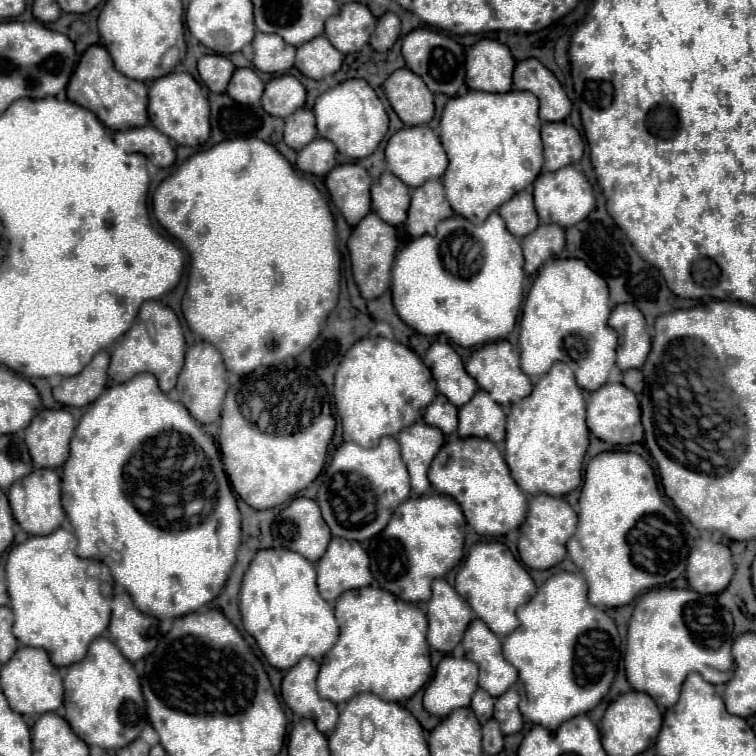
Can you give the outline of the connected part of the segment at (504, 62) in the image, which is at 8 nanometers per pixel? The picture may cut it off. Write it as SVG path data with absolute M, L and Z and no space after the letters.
M479 40L465 56L465 84L471 90L509 92L515 60L509 48L497 40Z

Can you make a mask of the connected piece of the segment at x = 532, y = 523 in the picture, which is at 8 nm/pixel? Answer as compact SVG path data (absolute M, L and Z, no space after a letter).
M537 494L529 502L529 510L525 516L523 526L519 528L519 556L525 562L525 566L535 570L547 570L559 564L565 558L565 542L573 536L577 526L577 514L575 510L557 496L549 494Z

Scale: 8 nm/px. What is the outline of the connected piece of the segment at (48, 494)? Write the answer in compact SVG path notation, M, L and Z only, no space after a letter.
M35 468L29 476L17 480L9 488L9 504L13 510L13 518L19 526L31 536L43 536L59 528L65 512L61 503L61 480L51 468Z

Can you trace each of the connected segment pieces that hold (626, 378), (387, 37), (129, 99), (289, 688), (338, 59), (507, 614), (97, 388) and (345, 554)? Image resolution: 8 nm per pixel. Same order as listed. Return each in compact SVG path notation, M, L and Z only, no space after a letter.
M625 370L623 372L623 384L633 390L635 394L639 394L643 390L643 380L641 380L641 372L639 370Z
M387 12L381 18L377 18L377 28L375 28L371 42L369 42L373 46L373 50L387 52L399 36L399 28L401 28L399 18L393 12Z
M99 44L89 46L81 56L73 76L69 78L67 98L91 110L111 130L139 128L149 122L147 120L147 84L121 76L121 72L113 68L113 62L109 60L109 52Z
M303 658L299 664L287 670L281 682L281 698L295 714L309 718L317 724L317 730L329 734L337 722L337 706L323 700L317 694L315 678L319 664L313 658Z
M321 34L301 46L297 46L295 68L313 80L323 80L325 76L335 74L341 68L343 54L329 44L329 40Z
M477 542L457 570L455 590L497 636L505 636L519 626L515 610L535 596L535 582L503 542Z
M99 352L79 374L63 378L59 386L53 388L53 398L65 406L87 406L91 404L107 382L109 354Z
M331 538L329 548L317 562L319 594L333 602L341 592L371 584L369 556L355 540Z

